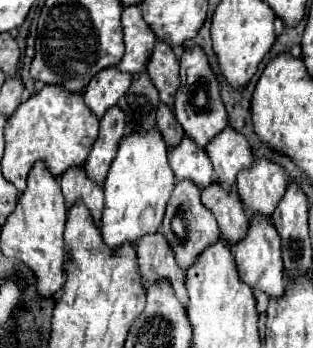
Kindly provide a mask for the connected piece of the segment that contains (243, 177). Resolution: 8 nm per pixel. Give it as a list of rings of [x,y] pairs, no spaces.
[[[267,158],[253,160],[249,170],[241,170],[237,190],[243,204],[257,214],[271,216],[277,202],[285,194],[287,174],[285,170]]]

